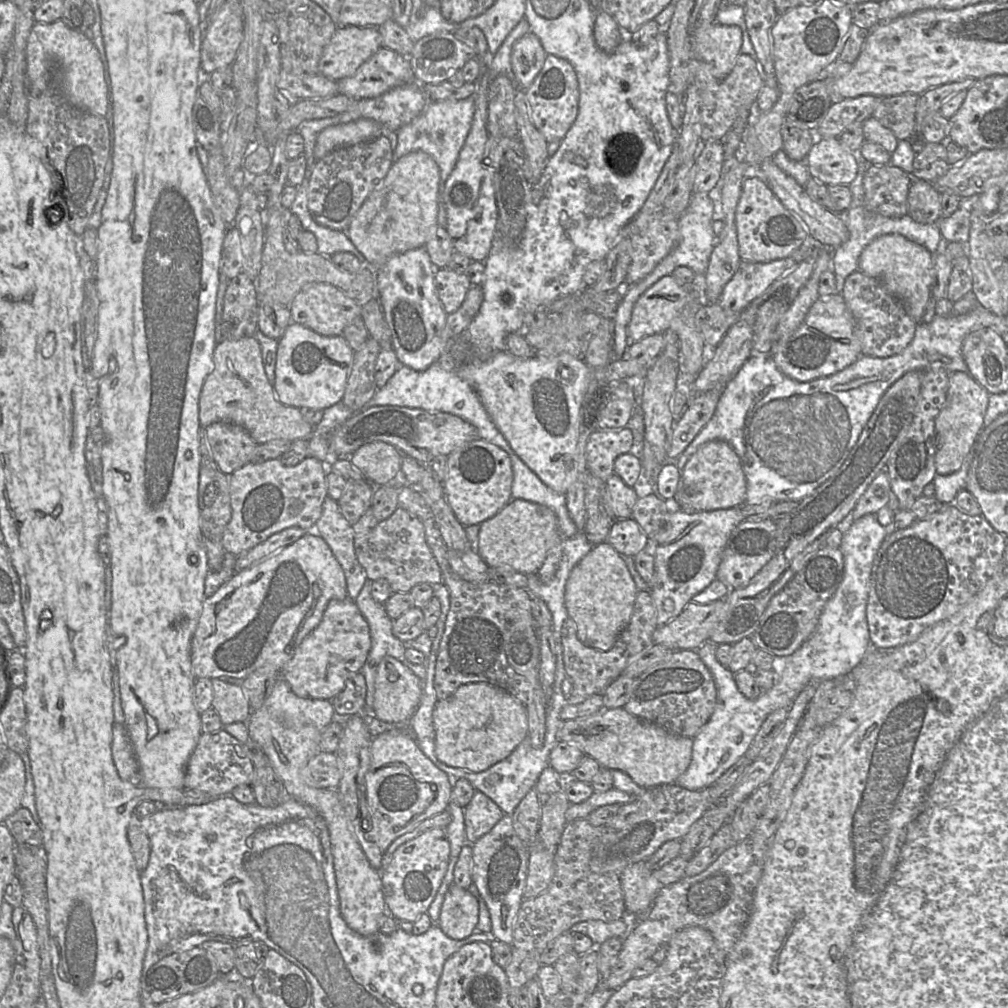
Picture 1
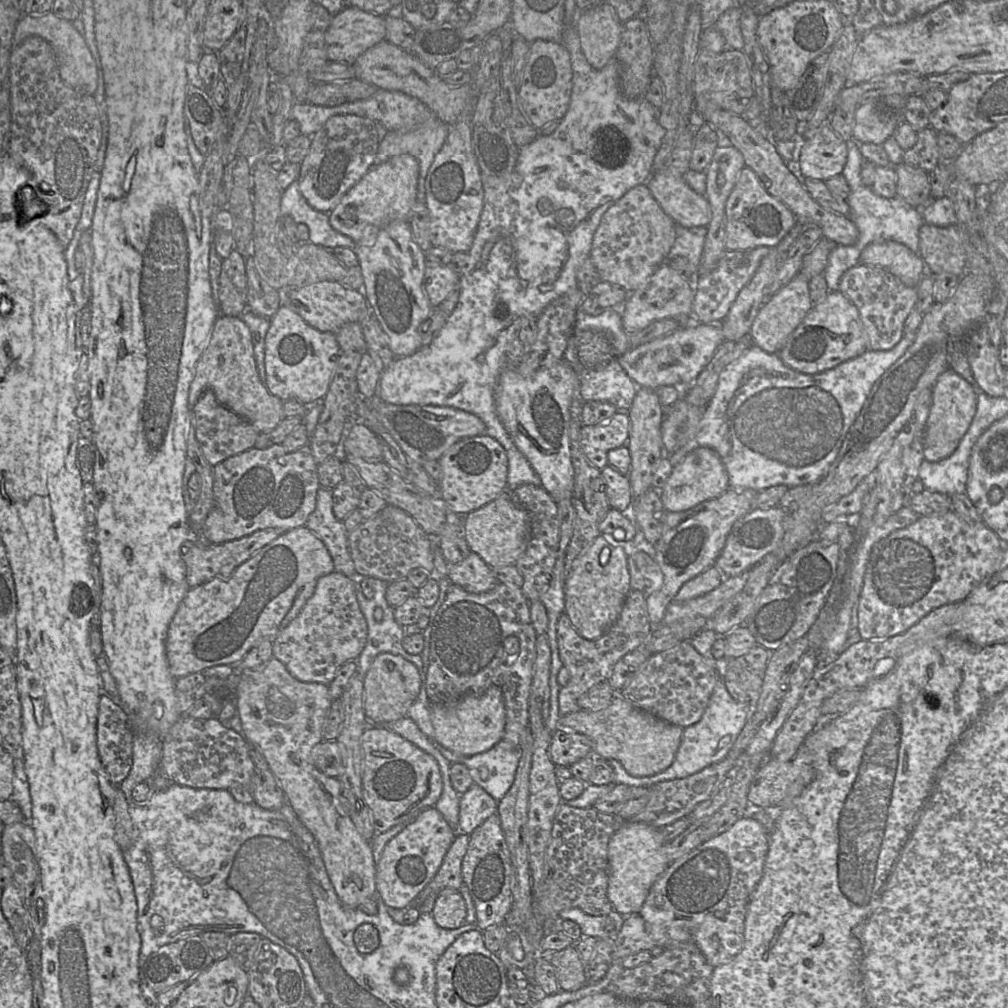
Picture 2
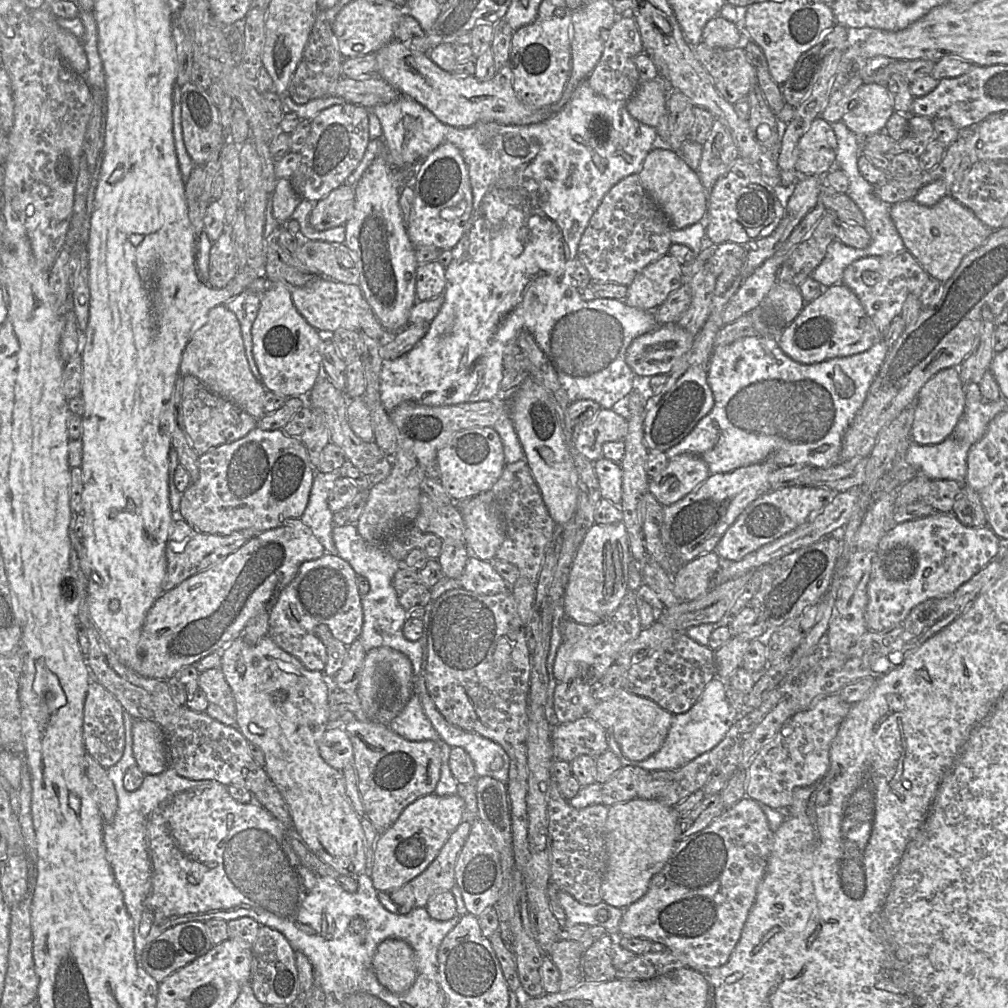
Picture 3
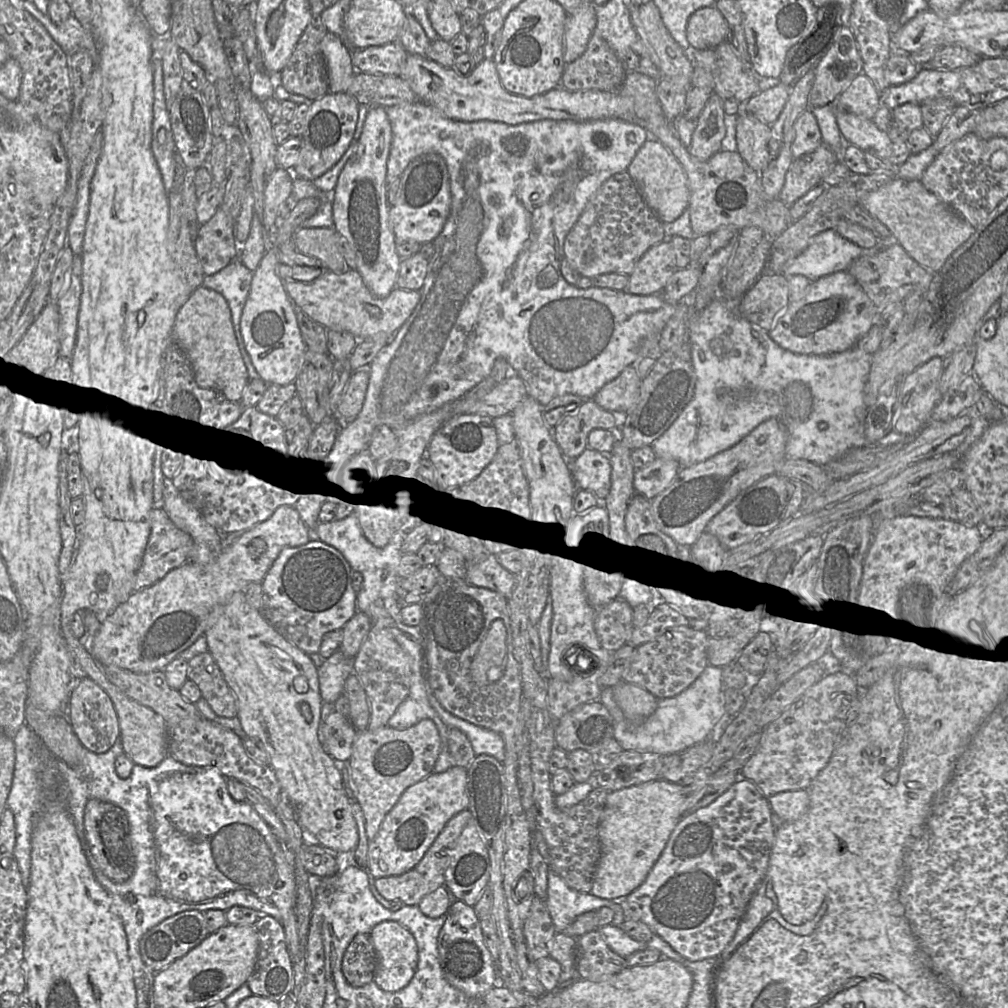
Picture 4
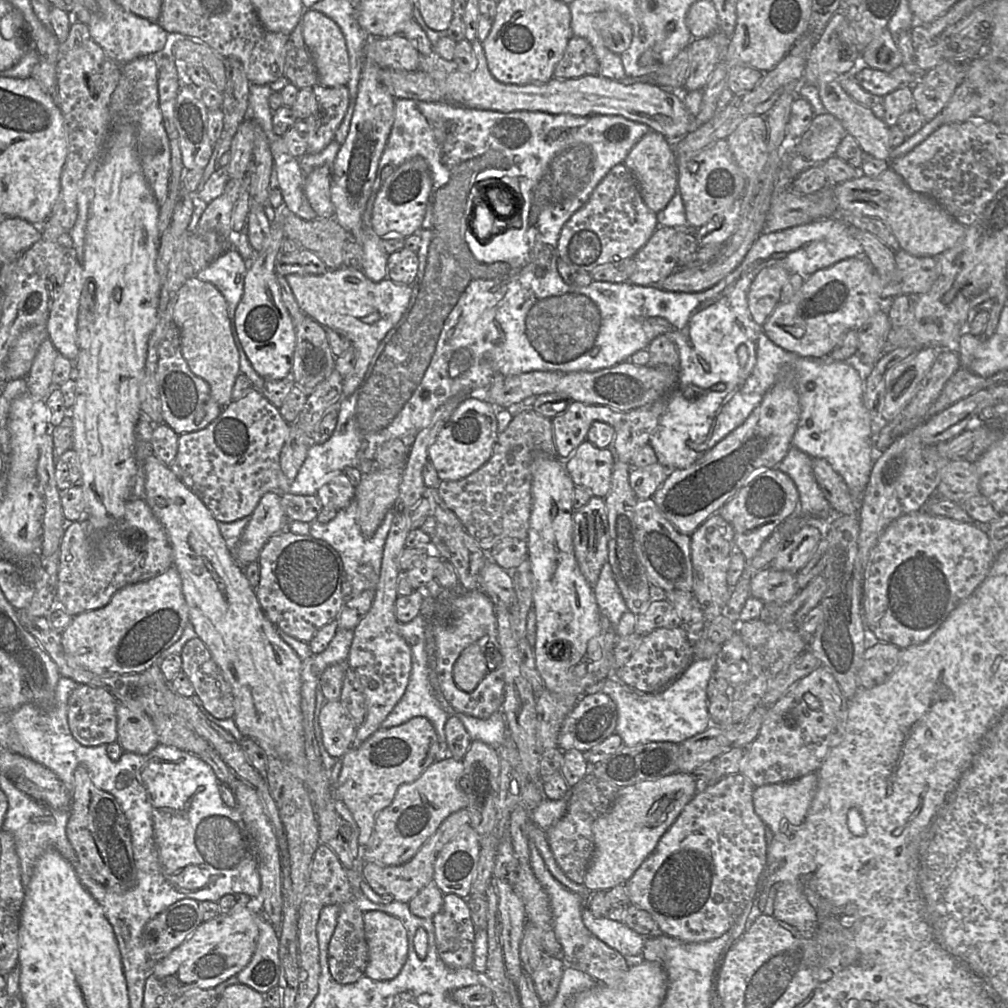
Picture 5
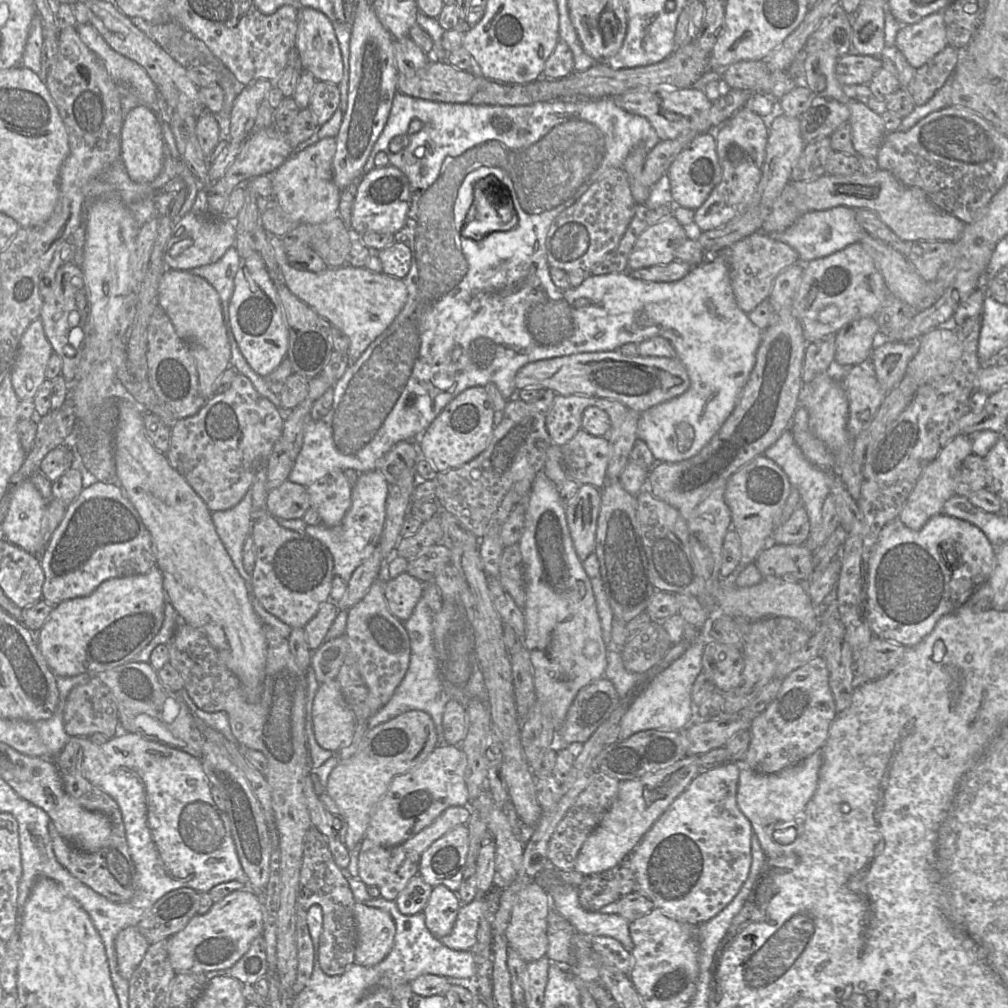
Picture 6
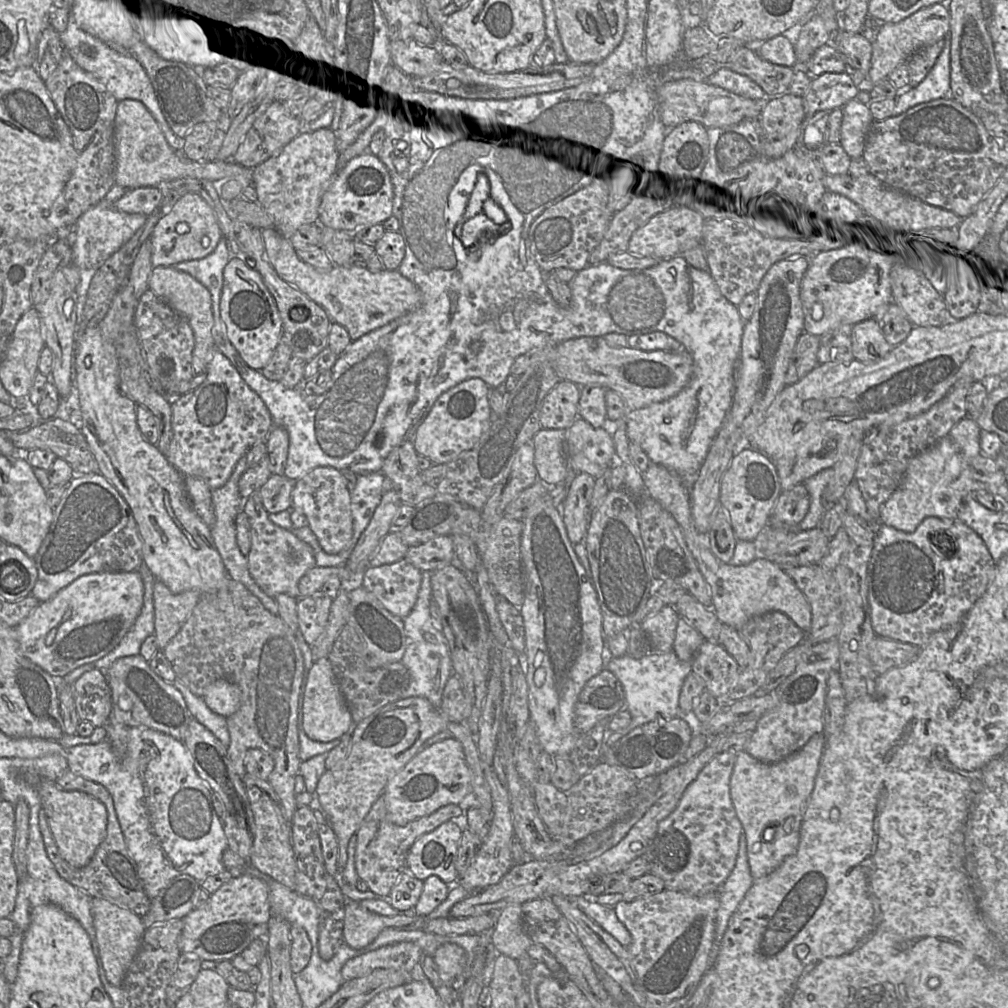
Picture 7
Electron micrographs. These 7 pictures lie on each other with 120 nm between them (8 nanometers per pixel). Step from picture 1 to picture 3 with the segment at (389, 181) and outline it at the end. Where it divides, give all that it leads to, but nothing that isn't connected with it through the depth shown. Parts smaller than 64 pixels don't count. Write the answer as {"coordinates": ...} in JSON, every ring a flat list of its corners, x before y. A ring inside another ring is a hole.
{"coordinates":[[349,178,328,196,316,202,309,216,310,225,318,231,344,226,353,214,355,186,345,185]]}

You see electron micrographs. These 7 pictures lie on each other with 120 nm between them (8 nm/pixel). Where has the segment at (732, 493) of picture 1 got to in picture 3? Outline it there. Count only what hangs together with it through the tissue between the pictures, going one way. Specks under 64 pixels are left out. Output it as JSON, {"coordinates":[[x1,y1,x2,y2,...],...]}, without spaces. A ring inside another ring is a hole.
{"coordinates":[[693,454,671,458,667,466,649,480,648,491,663,506,670,506,703,483,710,475,706,462]]}

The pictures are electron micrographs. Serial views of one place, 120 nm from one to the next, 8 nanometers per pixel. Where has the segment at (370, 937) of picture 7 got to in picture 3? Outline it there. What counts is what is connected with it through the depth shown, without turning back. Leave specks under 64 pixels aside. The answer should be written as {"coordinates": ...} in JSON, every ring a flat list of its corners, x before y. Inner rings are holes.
{"coordinates":[[389,938,381,942,373,958,379,982,391,993,407,991,416,978,415,953,403,940]]}

